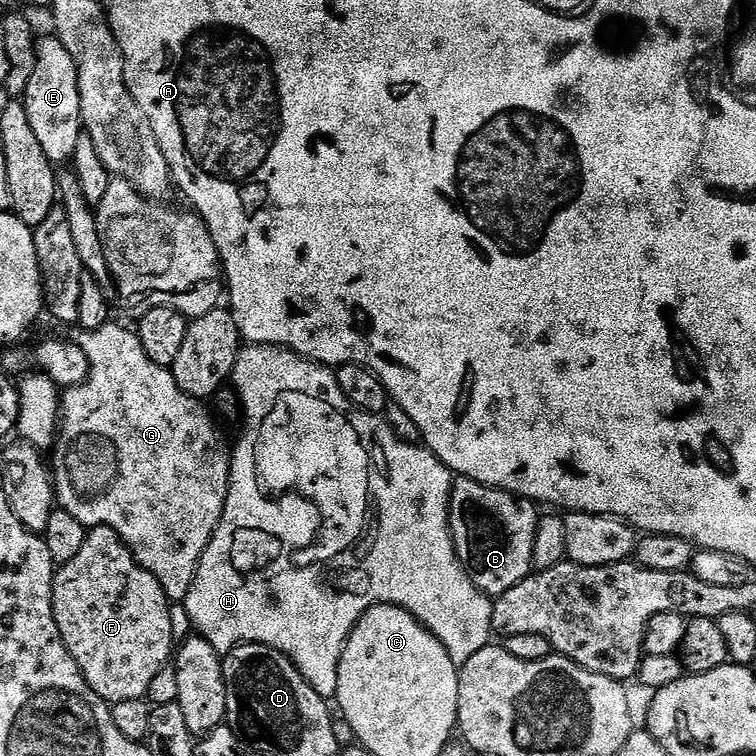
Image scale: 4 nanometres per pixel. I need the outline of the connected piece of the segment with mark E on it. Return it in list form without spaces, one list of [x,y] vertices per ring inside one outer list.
[[[55,34],[41,35],[36,41],[34,74],[30,74],[30,82],[24,91],[22,103],[26,118],[30,118],[30,127],[34,129],[48,161],[53,166],[67,165],[78,150],[78,138],[82,134],[78,70],[70,50],[62,46]]]

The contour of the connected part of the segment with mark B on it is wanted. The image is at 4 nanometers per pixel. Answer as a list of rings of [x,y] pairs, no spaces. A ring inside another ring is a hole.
[[[456,478],[452,482],[452,497],[448,503],[448,529],[452,531],[452,541],[461,564],[468,570],[468,576],[478,591],[489,598],[506,594],[518,582],[531,576],[534,569],[534,534],[538,519],[537,505],[533,501],[517,498],[500,488],[491,488],[488,484],[479,484],[477,480]]]

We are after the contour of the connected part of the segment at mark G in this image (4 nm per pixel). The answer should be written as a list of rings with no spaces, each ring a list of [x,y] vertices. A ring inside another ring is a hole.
[[[109,322],[93,332],[80,330],[77,333],[74,336],[75,342],[78,346],[82,346],[82,350],[86,350],[90,370],[88,377],[78,386],[67,389],[60,401],[60,430],[54,445],[56,457],[50,460],[52,483],[56,486],[56,498],[59,507],[66,509],[70,514],[74,514],[74,518],[78,518],[78,522],[82,522],[87,529],[98,526],[113,528],[127,544],[128,549],[132,551],[133,558],[146,570],[150,570],[150,574],[154,574],[154,578],[158,578],[158,582],[169,601],[182,602],[194,582],[198,562],[202,558],[202,554],[222,518],[222,510],[226,506],[228,487],[232,477],[230,444],[224,441],[224,436],[220,433],[219,426],[216,425],[217,417],[210,411],[209,405],[203,400],[195,400],[190,394],[181,390],[174,382],[169,369],[150,362],[146,350],[142,350],[139,335],[133,329],[131,332],[128,328],[119,328],[115,322]]]

